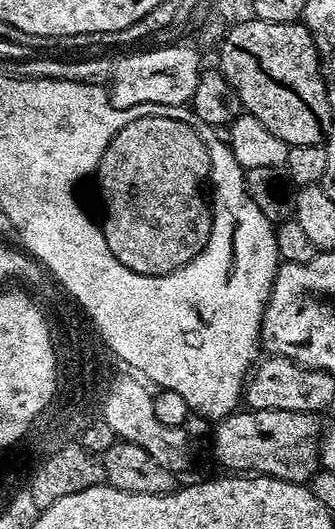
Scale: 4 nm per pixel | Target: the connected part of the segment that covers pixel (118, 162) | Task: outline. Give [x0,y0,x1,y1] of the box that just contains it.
[94,117,212,277]

